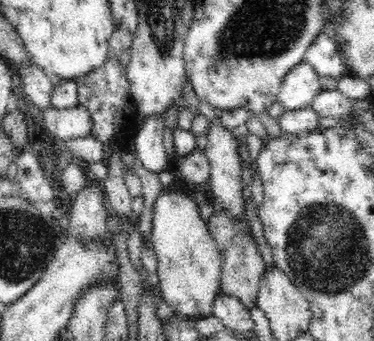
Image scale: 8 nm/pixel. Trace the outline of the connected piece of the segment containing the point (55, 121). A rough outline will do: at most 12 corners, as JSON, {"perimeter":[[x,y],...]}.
{"perimeter":[[79,105],[41,113],[58,144],[91,131],[91,113]]}

